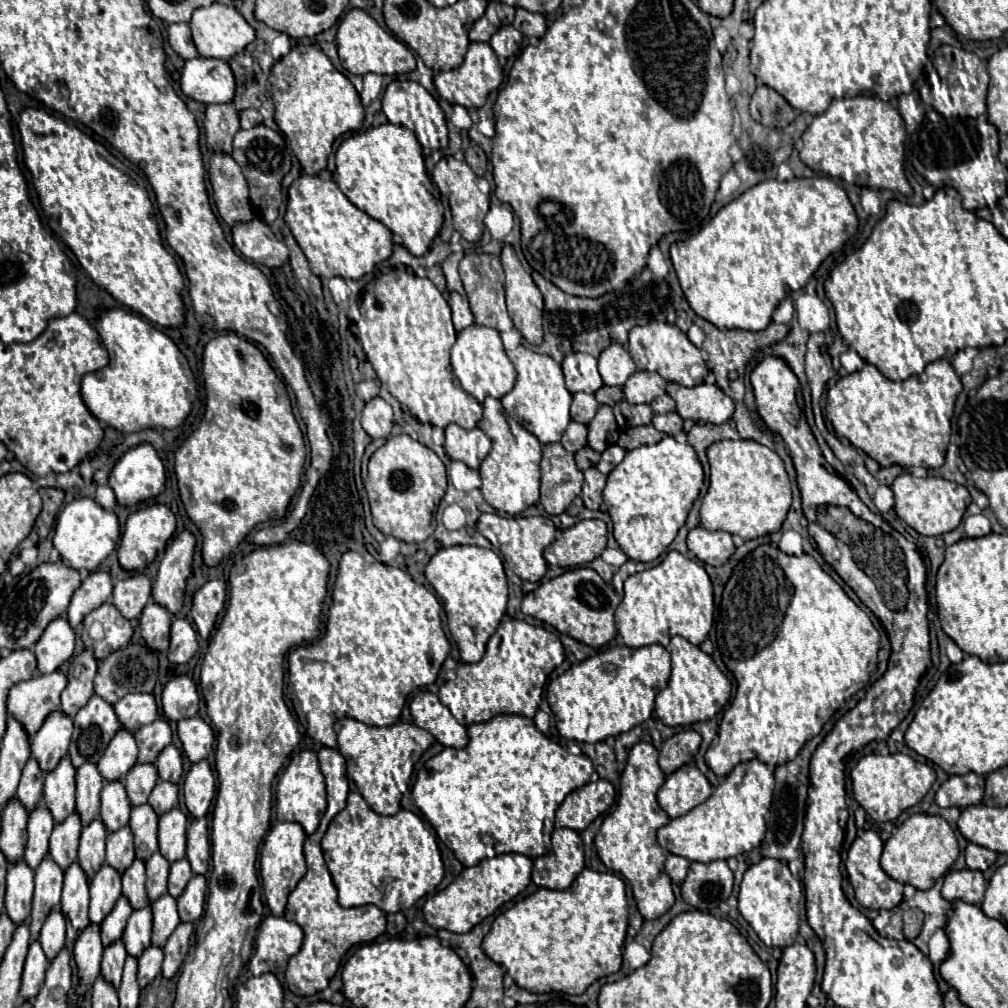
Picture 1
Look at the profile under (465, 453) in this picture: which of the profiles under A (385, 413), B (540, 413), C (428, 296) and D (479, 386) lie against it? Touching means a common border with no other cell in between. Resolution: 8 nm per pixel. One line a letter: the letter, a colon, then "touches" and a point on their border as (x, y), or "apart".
A: apart
B: apart
C: touches (461, 426)
D: apart

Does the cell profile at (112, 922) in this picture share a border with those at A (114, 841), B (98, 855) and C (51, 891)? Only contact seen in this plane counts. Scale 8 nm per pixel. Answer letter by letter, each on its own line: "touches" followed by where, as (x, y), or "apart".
A: apart
B: apart
C: apart

